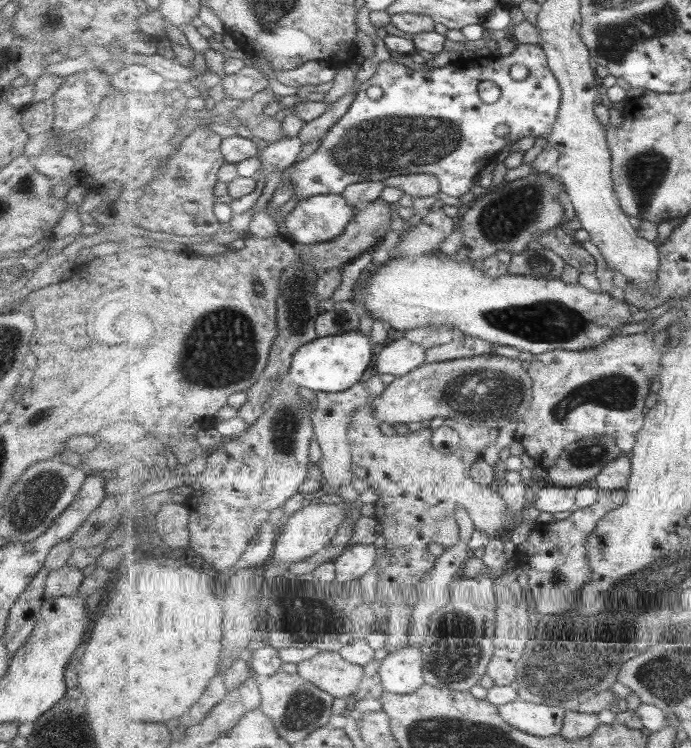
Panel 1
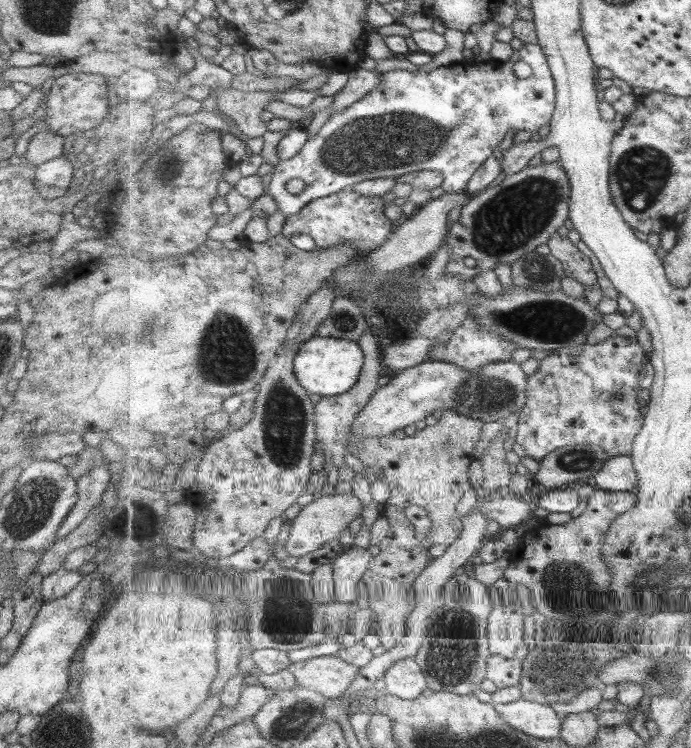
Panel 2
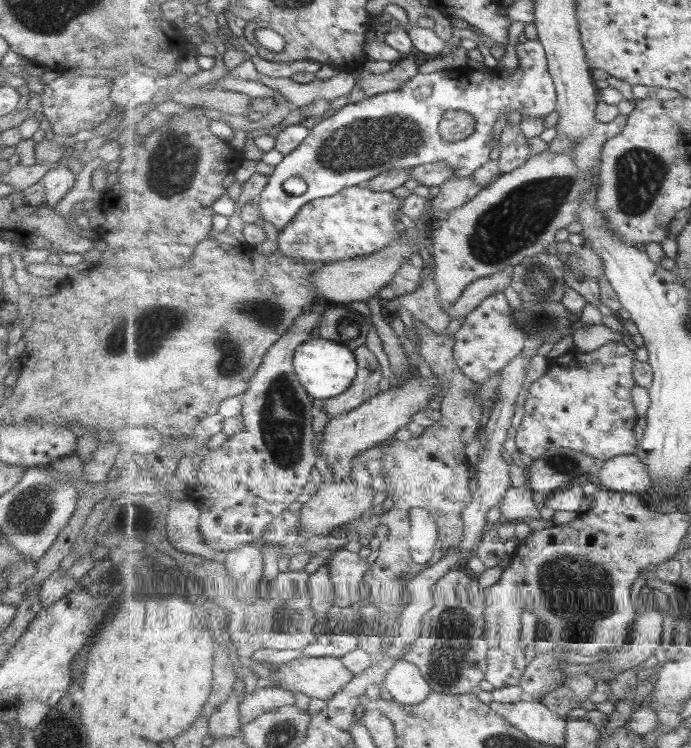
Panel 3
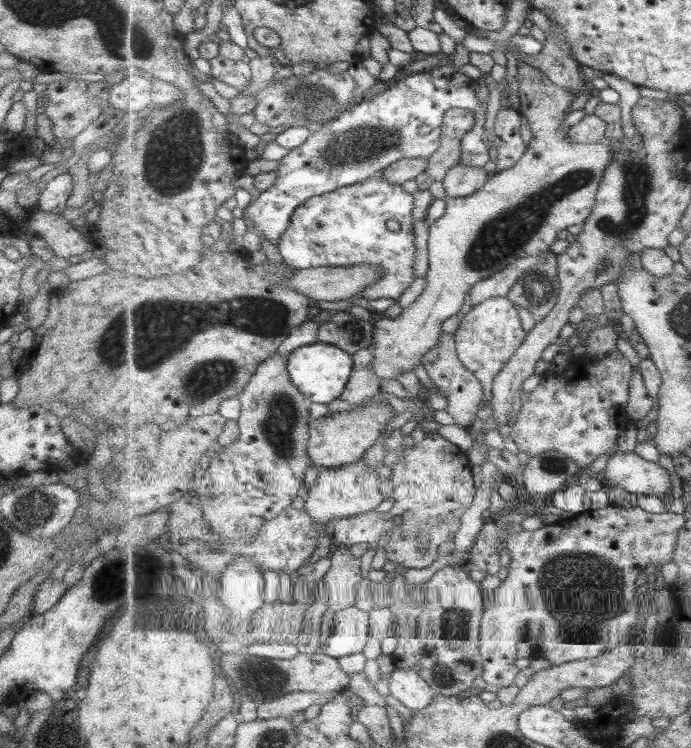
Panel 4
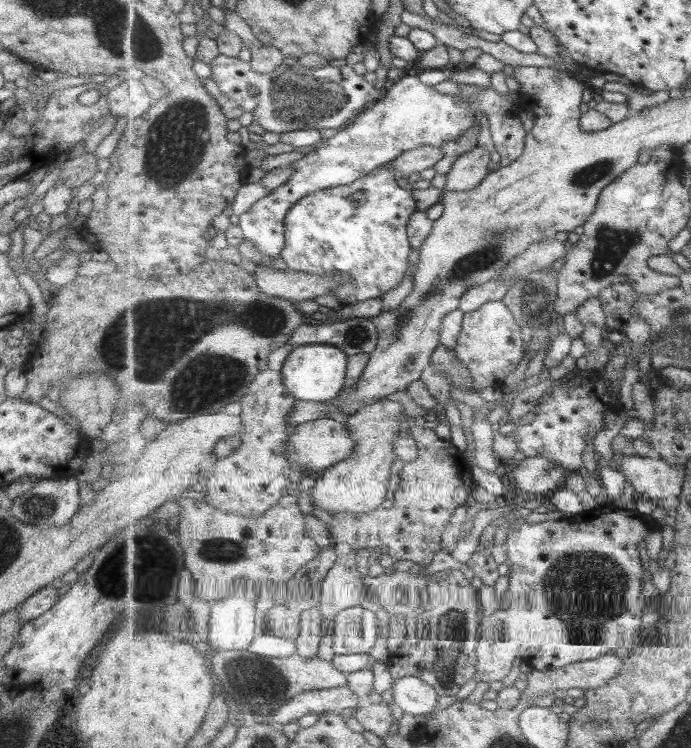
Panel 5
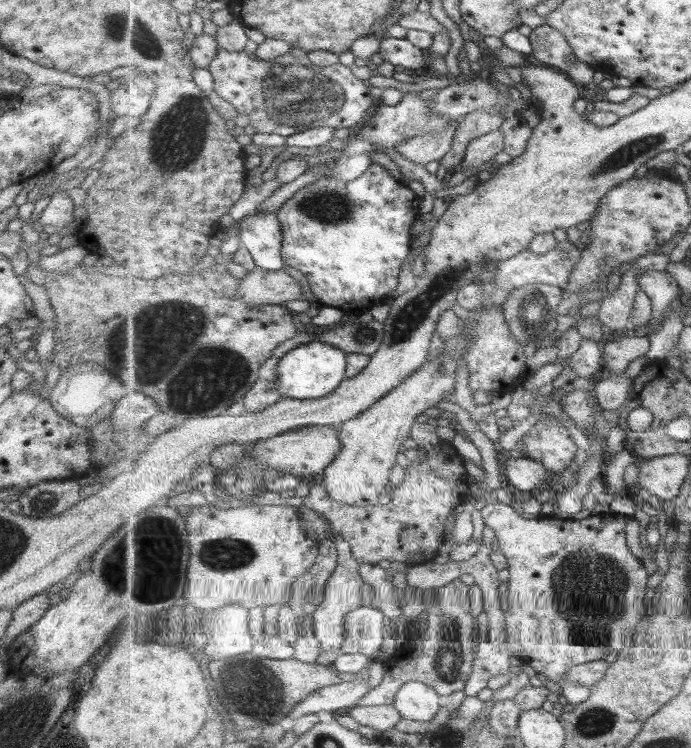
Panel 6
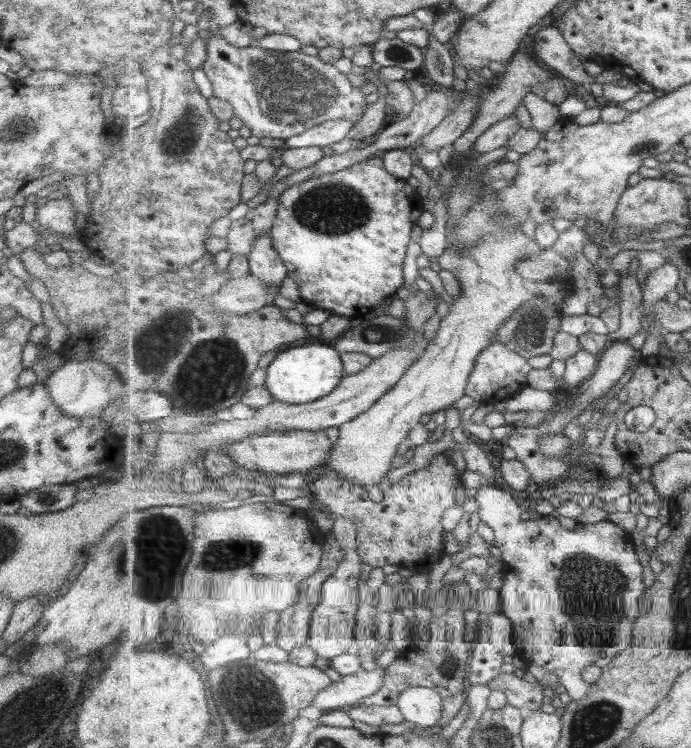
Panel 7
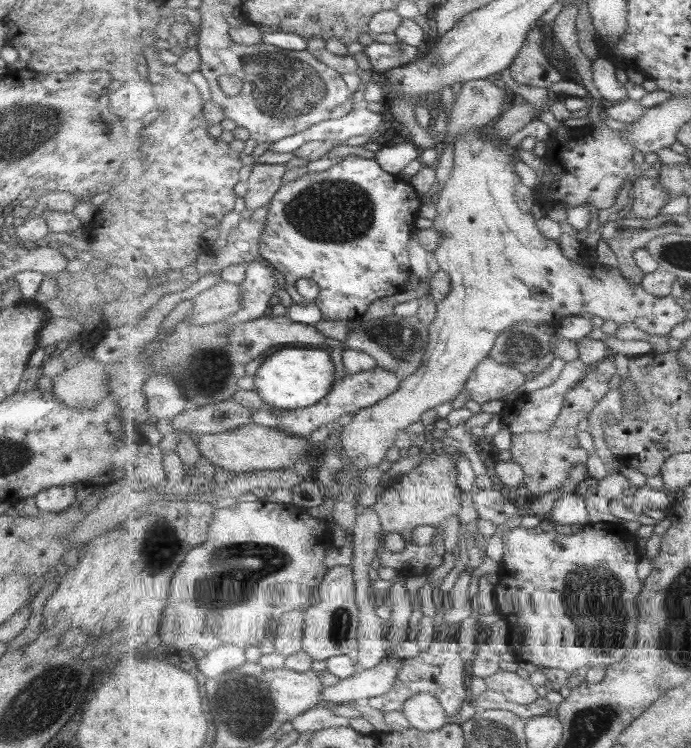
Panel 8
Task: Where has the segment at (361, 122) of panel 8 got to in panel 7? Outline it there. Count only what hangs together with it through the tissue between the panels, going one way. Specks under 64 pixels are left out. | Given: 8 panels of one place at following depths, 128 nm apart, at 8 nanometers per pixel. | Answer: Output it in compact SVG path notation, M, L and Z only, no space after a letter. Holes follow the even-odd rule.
M361 116L354 120L329 120L319 126L306 130L304 133L296 134L285 141L289 149L307 148L312 146L331 146L335 142L341 142L347 138L347 134L353 130L353 126L361 120Z

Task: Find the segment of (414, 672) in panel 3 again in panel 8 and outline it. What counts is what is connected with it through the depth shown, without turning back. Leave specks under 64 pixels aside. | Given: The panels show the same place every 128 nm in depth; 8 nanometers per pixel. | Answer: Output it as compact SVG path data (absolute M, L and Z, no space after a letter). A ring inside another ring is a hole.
M421 692L409 698L403 706L403 713L412 727L423 731L442 730L448 723L447 711L441 700L431 692Z

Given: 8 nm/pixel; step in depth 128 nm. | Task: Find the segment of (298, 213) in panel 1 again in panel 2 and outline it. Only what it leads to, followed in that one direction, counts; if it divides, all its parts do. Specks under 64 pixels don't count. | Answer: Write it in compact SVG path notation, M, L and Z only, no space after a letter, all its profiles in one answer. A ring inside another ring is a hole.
M346 189L338 194L311 201L299 214L286 219L281 234L285 238L293 234L307 234L313 238L316 247L323 250L349 242L362 253L368 253L384 245L391 238L396 226L396 223L385 216L383 198L361 195Z

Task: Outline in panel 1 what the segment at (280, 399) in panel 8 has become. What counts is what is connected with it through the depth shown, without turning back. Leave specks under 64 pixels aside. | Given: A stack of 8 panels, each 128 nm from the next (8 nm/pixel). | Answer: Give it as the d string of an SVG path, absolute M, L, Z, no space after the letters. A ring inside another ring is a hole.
M360 331L349 332L337 336L317 337L303 345L296 353L291 365L288 380L297 386L309 388L317 392L343 392L352 389L363 380L371 360L377 355L378 349L371 344L370 336Z

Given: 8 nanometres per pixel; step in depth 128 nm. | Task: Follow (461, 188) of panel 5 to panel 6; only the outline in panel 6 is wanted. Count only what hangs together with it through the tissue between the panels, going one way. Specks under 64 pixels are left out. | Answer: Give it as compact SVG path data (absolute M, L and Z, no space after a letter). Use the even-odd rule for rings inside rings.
M501 129L485 134L473 140L468 146L467 154L465 154L465 158L458 168L478 168L485 162L493 161L499 152L504 151L504 148L505 135Z

